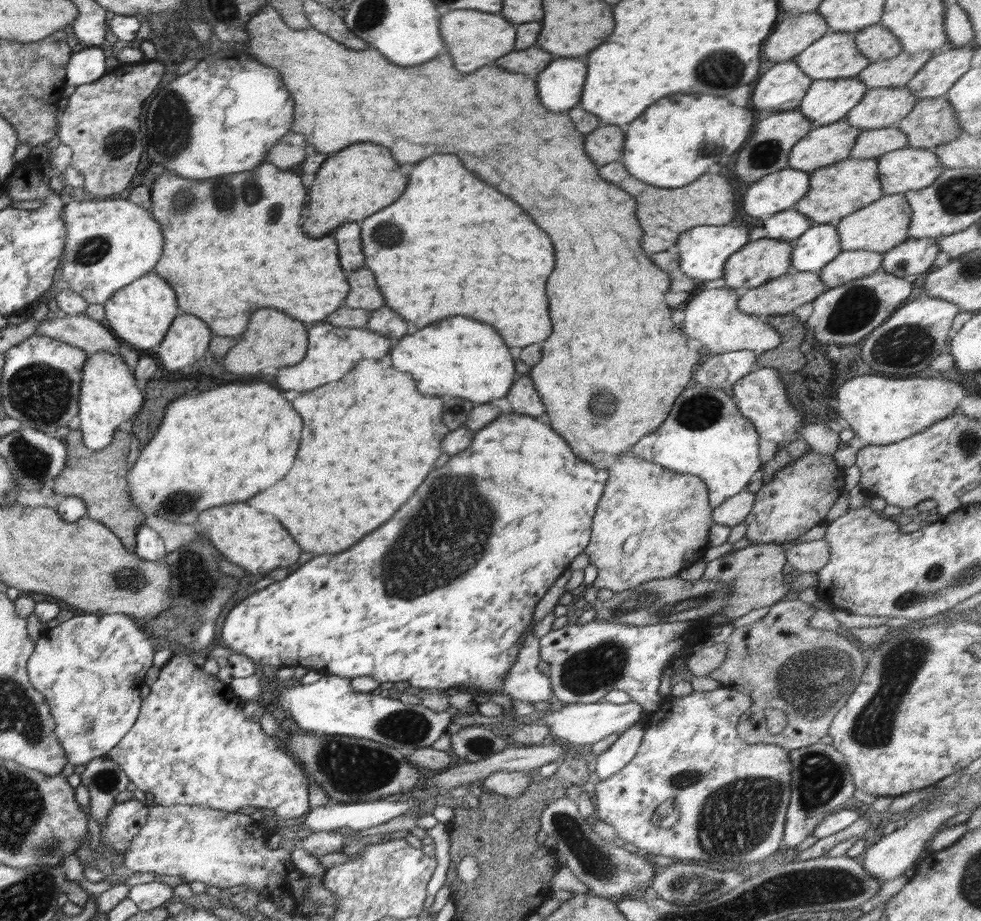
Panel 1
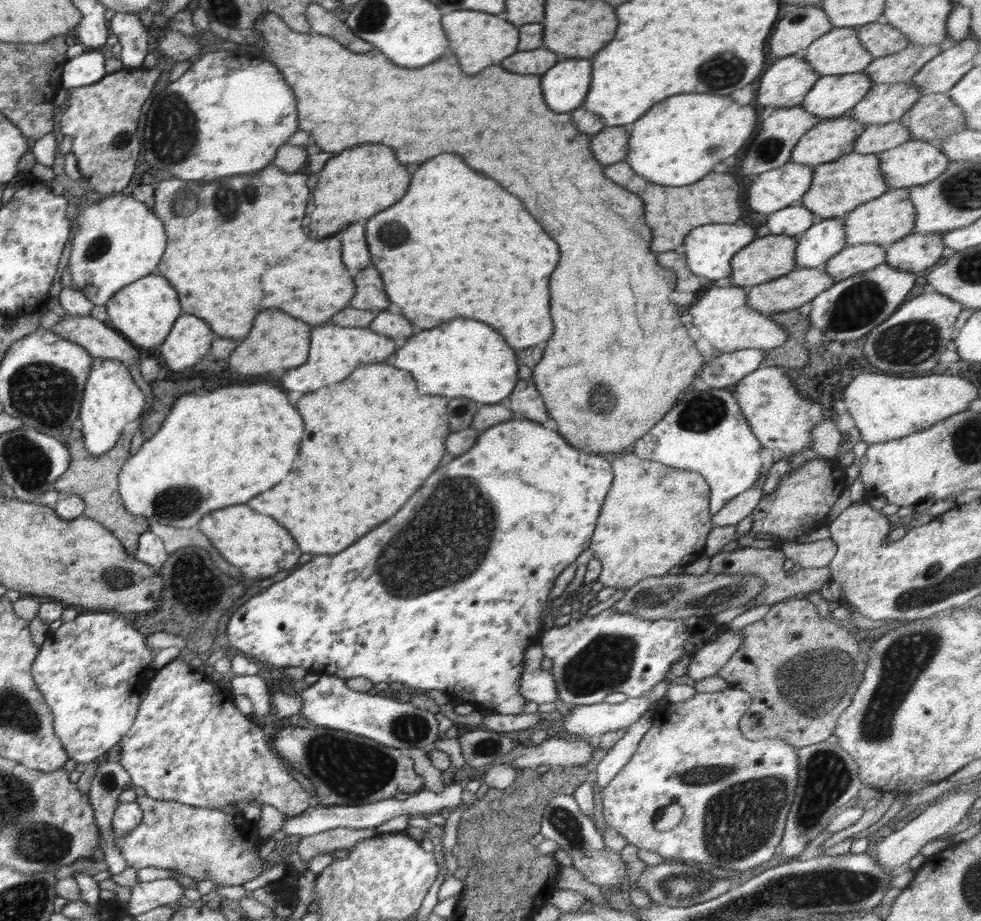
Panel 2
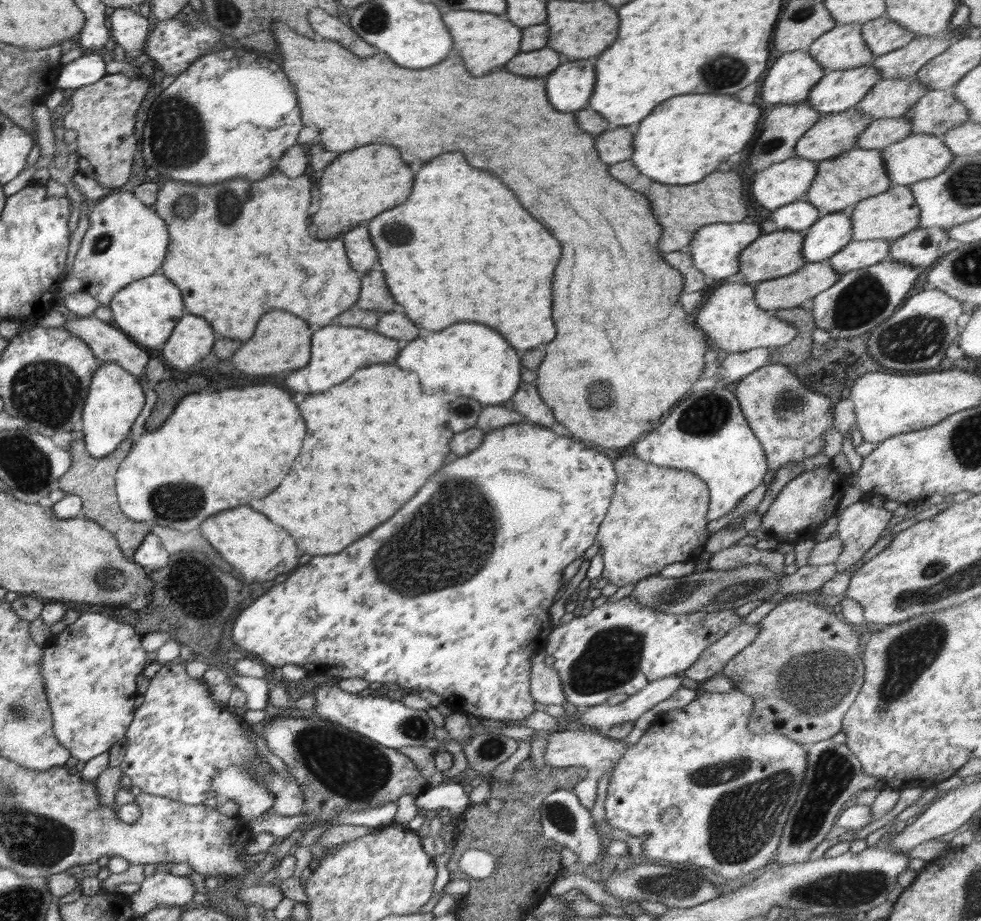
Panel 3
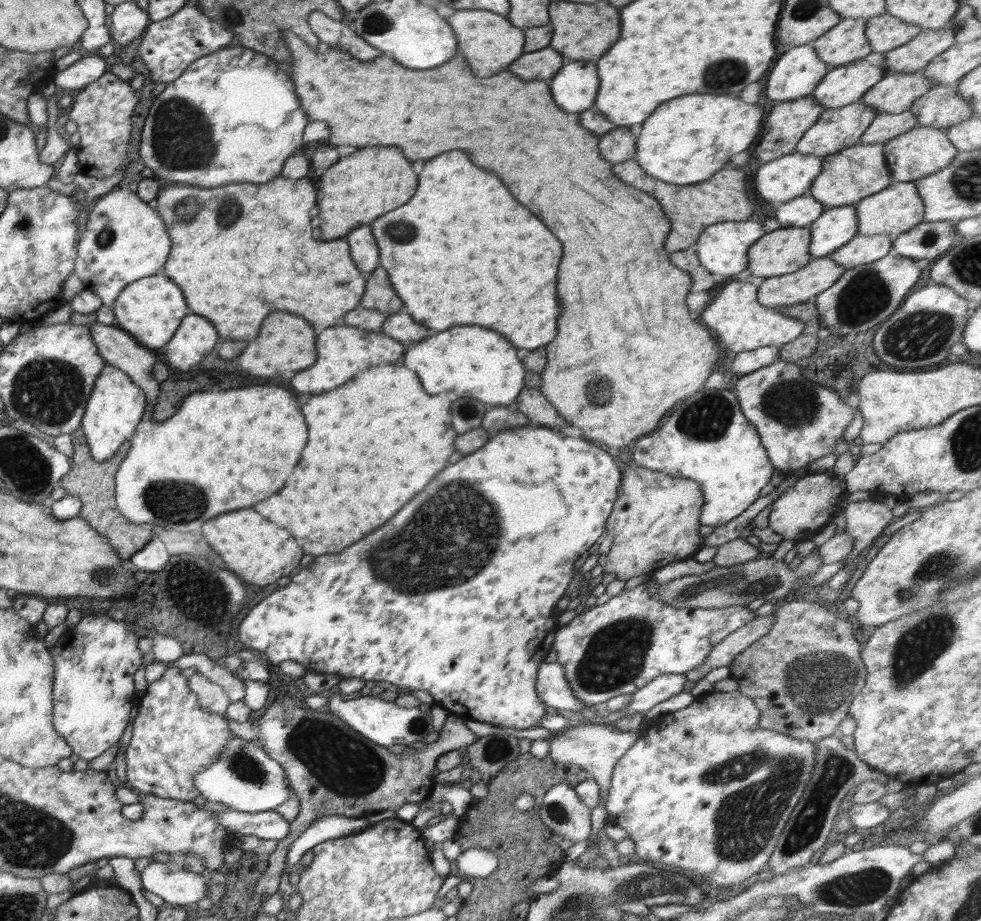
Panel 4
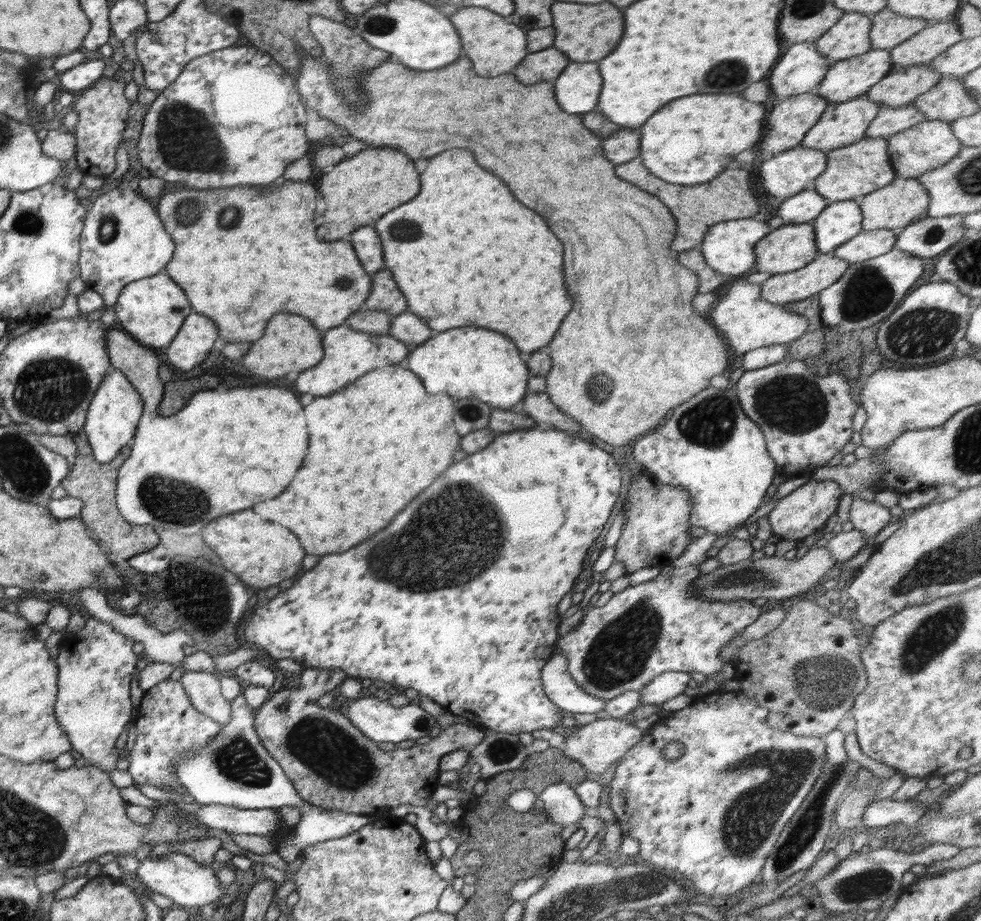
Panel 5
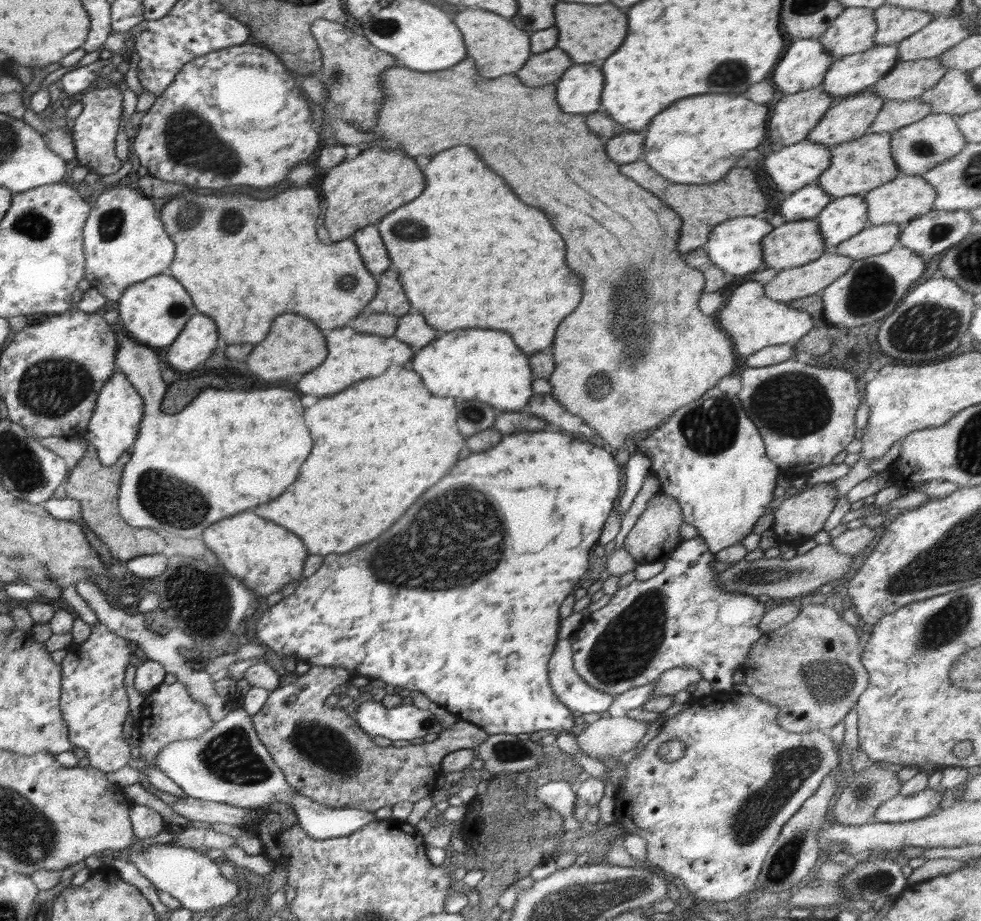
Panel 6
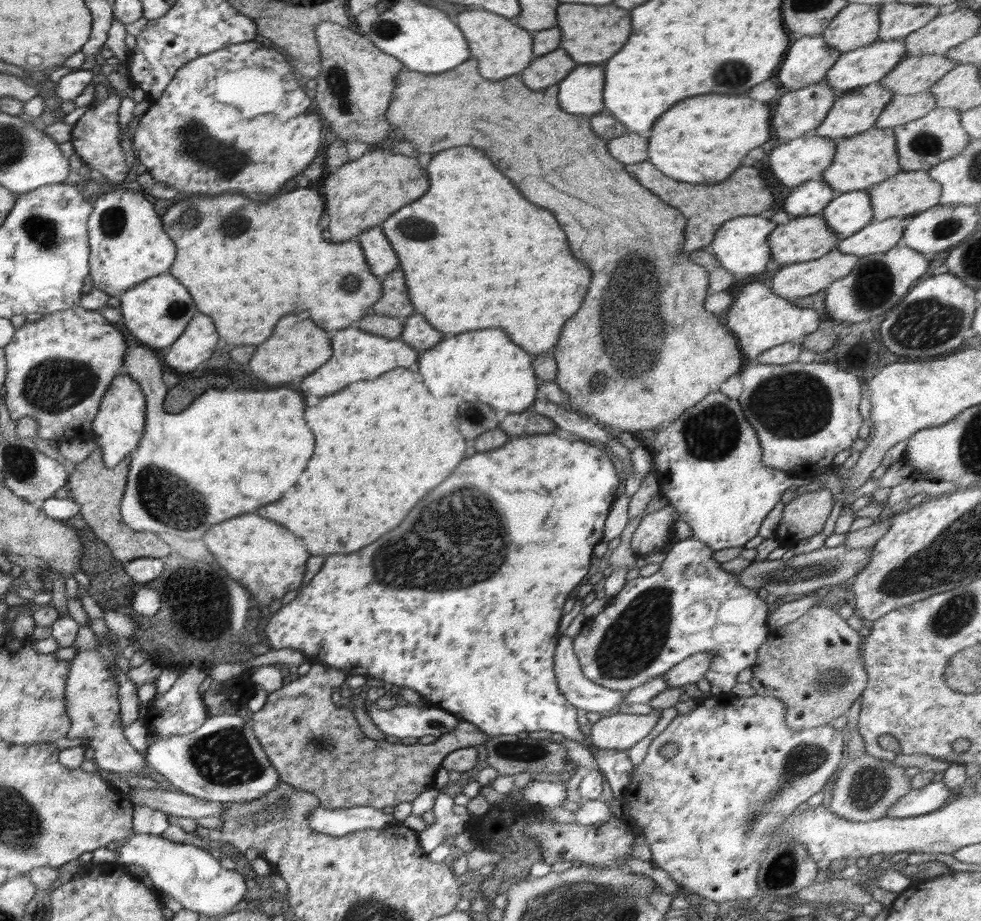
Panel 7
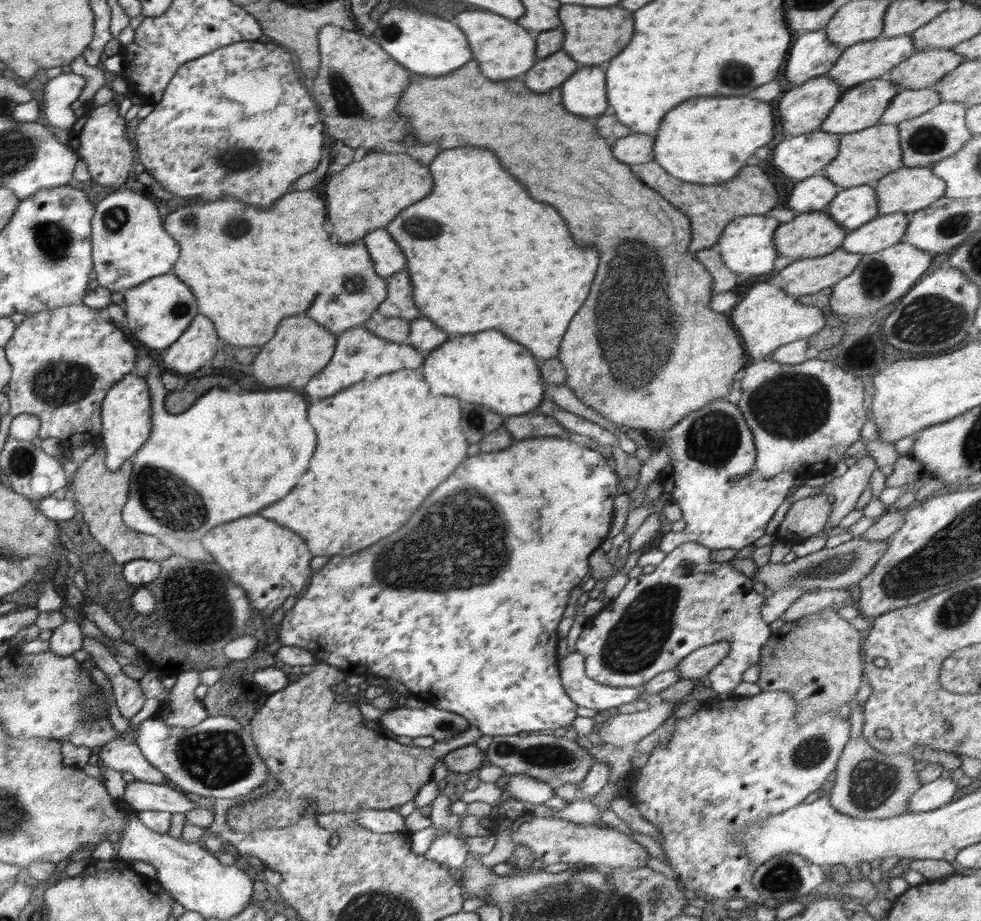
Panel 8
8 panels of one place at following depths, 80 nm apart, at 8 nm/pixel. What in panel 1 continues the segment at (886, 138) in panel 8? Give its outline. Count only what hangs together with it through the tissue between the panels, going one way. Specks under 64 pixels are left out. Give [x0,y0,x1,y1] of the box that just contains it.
[793,158,883,224]

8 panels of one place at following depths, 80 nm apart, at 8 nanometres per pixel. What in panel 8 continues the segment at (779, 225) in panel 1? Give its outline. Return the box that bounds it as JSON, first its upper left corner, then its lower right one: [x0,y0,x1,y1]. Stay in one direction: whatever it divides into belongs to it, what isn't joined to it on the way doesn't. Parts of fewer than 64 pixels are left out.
[788,173,842,214]

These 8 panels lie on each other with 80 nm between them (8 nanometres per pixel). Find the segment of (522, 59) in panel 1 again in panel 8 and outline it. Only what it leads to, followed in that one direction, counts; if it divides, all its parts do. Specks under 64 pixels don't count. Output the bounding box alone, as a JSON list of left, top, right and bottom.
[524,52,578,92]

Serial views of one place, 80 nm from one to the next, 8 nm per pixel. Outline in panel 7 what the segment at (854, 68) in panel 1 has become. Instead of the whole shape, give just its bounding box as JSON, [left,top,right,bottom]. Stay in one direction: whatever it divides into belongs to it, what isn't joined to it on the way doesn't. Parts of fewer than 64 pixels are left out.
[821,4,882,53]

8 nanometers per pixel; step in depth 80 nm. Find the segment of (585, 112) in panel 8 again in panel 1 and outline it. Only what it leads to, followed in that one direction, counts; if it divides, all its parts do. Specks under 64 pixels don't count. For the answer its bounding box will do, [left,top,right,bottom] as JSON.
[538,58,586,112]

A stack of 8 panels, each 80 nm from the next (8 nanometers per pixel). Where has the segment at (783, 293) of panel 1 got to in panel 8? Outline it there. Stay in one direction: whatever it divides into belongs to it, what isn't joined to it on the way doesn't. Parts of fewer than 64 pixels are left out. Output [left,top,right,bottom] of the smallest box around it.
[776,247,864,298]

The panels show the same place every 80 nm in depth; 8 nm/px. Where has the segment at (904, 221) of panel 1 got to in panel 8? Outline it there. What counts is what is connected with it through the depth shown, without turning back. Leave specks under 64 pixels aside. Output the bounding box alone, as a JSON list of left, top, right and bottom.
[874,167,946,216]

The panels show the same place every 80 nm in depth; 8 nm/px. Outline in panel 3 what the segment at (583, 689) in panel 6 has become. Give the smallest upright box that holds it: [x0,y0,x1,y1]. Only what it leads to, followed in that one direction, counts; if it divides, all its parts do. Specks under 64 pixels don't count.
[529,649,567,704]

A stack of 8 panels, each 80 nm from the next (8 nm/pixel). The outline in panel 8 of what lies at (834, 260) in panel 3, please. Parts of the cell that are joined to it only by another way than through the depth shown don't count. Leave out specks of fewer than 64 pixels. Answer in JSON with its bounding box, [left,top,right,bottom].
[841,212,910,254]

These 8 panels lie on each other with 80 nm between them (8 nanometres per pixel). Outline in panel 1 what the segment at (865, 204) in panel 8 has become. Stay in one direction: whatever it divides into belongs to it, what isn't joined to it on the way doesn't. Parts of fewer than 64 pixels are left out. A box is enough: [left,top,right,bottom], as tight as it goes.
[792,224,840,271]

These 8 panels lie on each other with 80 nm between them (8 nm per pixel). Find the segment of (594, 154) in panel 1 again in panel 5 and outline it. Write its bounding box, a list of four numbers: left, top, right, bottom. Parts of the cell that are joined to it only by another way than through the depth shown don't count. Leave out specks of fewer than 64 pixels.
[602,128,640,164]

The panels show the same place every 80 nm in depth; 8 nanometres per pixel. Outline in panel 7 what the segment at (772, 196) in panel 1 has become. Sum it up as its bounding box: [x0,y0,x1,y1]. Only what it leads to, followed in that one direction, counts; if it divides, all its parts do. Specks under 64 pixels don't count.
[770,134,836,188]

